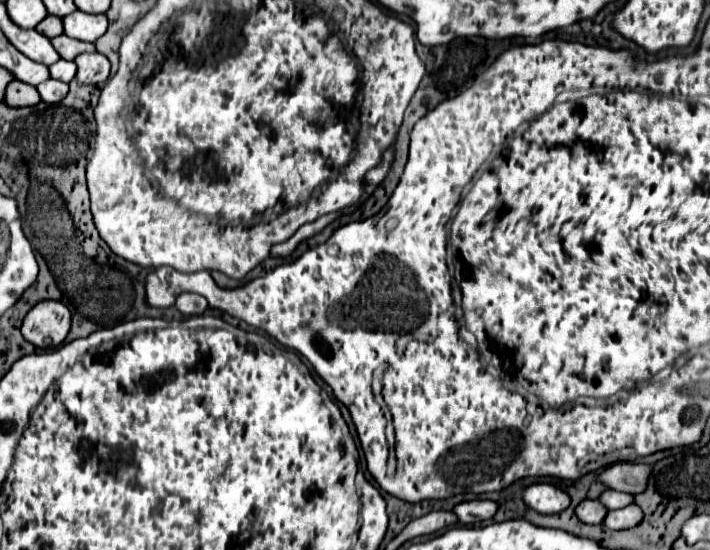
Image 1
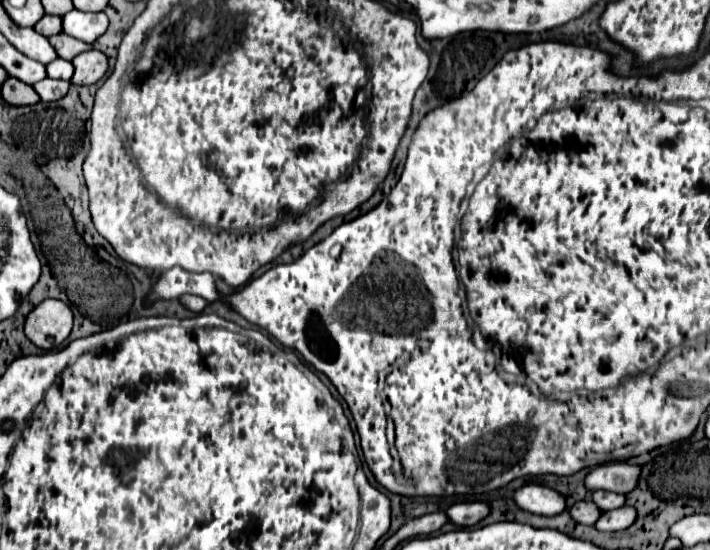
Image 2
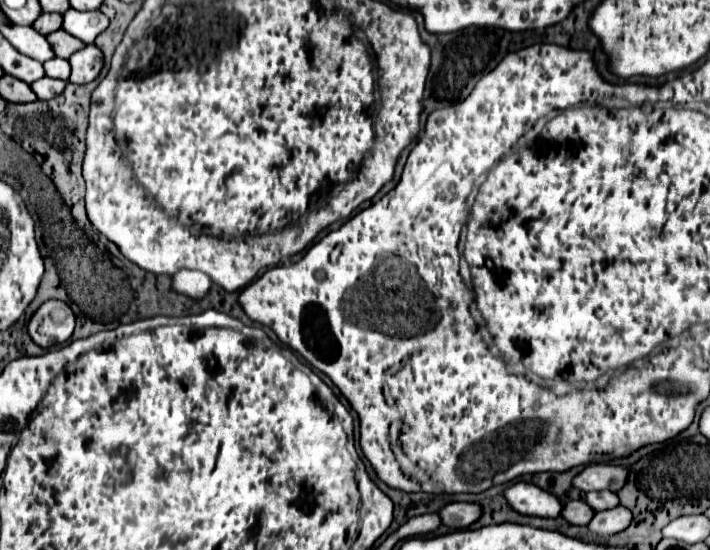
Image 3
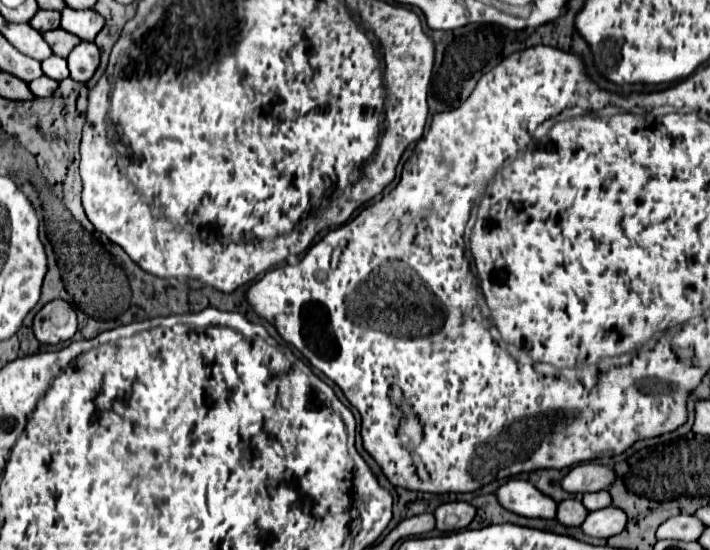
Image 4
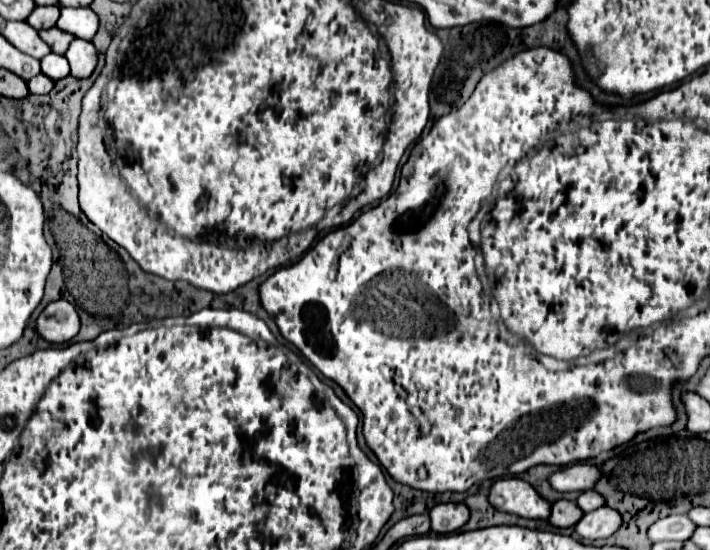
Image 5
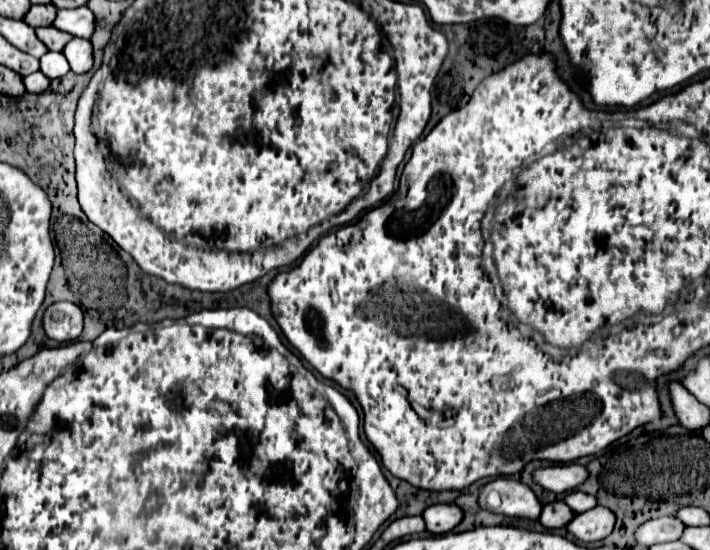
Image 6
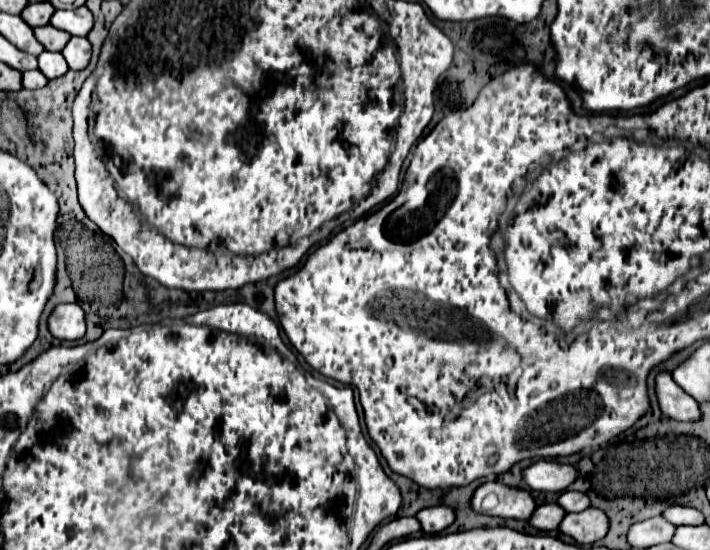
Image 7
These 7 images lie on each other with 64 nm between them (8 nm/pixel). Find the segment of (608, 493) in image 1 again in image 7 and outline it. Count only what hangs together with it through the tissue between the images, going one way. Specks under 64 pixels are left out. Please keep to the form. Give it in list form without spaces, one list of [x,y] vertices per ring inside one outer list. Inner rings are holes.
[[[570,490],[562,492],[556,502],[558,502],[566,512],[582,512],[582,510],[586,510],[586,508],[590,506],[588,496],[584,496],[582,492],[570,492]]]

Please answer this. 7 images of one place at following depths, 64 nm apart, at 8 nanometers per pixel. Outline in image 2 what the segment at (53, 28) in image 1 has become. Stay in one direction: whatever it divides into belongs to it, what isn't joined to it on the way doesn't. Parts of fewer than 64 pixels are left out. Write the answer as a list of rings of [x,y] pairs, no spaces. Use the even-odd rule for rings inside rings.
[[[42,16],[38,22],[36,22],[36,26],[34,26],[34,30],[38,32],[38,34],[42,34],[42,36],[54,36],[54,34],[58,34],[58,32],[62,32],[62,18],[60,16]]]

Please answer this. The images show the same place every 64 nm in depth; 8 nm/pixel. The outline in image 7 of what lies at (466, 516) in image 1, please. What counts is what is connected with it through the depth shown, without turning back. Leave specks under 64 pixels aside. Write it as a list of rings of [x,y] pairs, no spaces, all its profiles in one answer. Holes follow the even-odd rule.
[[[432,506],[432,508],[420,510],[416,514],[416,518],[418,518],[424,532],[438,534],[454,522],[454,510],[446,508],[446,506]]]

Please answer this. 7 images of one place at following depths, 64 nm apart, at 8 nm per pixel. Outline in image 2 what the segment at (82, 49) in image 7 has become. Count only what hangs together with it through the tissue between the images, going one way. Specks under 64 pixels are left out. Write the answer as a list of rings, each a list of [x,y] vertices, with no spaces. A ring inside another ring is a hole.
[[[96,48],[74,56],[72,64],[74,64],[74,76],[70,80],[72,84],[94,84],[108,70],[108,58]]]

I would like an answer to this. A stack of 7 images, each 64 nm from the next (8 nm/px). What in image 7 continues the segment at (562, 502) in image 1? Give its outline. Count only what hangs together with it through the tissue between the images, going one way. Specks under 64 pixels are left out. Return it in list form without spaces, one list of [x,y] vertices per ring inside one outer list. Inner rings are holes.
[[[486,482],[486,484],[476,488],[476,492],[470,500],[470,508],[478,514],[488,514],[488,516],[496,516],[496,518],[528,520],[536,508],[536,504],[534,504],[530,492],[526,492],[526,490],[510,488],[510,486],[504,486],[498,482]],[[488,494],[496,494],[498,504],[490,510],[484,510],[482,504],[484,504],[484,498]]]

